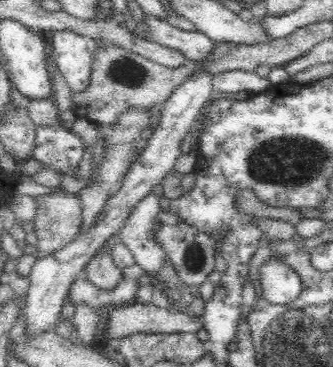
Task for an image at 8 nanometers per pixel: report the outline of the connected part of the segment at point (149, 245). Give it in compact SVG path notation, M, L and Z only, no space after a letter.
M151 192L143 200L140 200L129 218L124 222L118 236L121 237L120 242L127 245L136 264L146 275L163 283L161 287L165 289L170 306L173 307L173 301L169 295L169 285L159 277L163 262L166 262L168 257L154 240L152 233L155 218L160 211L159 200L161 197L161 195Z

